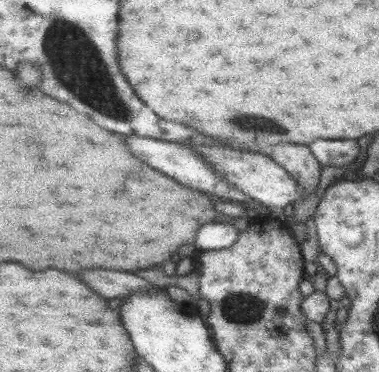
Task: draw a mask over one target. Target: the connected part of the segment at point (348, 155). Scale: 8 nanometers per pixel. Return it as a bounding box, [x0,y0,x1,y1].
[308,139,362,168]

